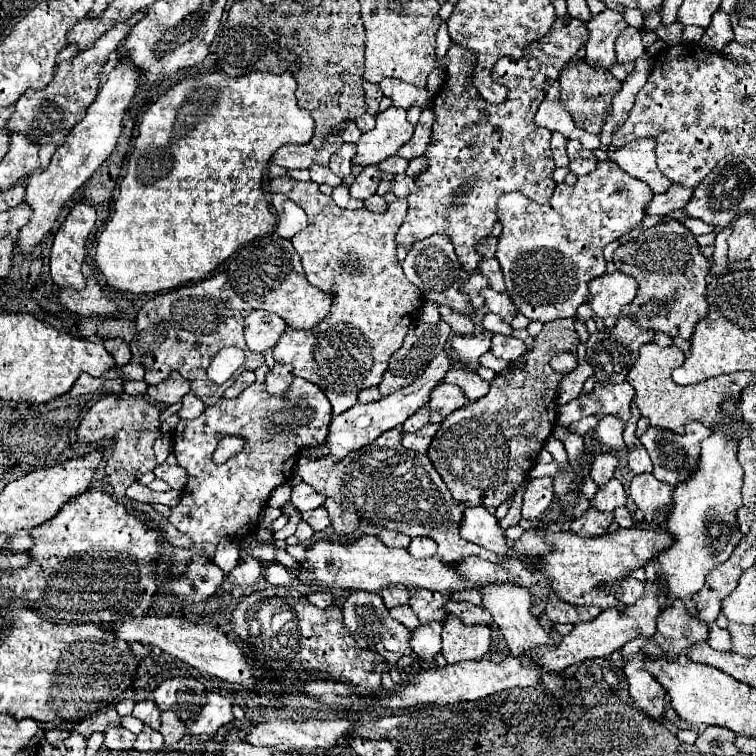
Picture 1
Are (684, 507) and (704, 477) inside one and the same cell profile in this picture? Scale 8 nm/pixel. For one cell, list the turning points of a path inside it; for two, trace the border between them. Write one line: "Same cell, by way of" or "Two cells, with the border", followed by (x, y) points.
Same cell, by way of (689, 492)

